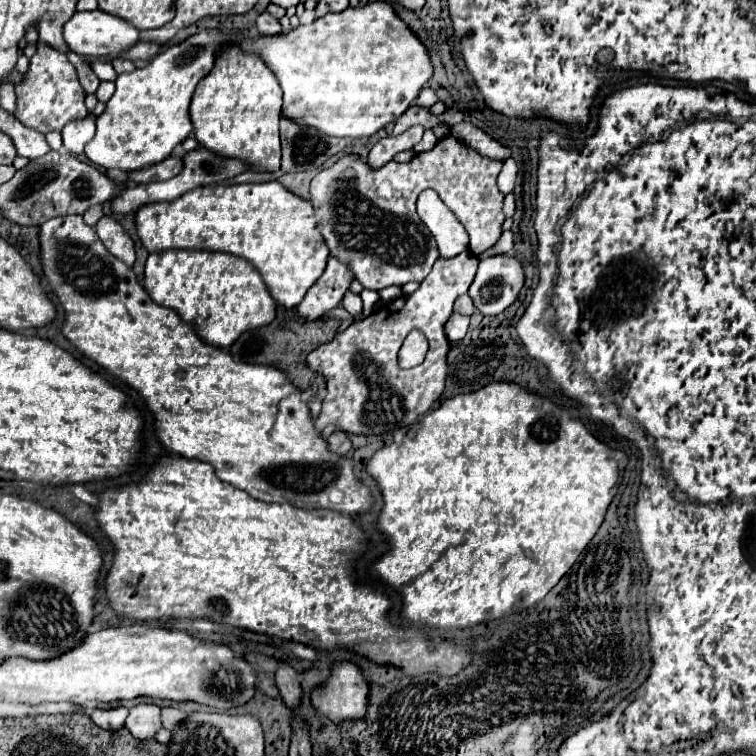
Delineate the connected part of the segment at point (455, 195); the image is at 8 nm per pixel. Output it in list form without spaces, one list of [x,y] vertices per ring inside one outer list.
[[[447,135],[431,151],[415,155],[409,163],[389,161],[379,169],[367,165],[359,155],[345,155],[315,175],[309,193],[317,229],[331,255],[349,265],[365,289],[379,291],[389,285],[401,287],[407,281],[423,281],[435,263],[435,239],[415,211],[415,201],[425,189],[435,189],[465,225],[473,255],[491,247],[499,239],[505,219],[501,211],[503,195],[497,189],[499,171],[501,161],[481,157],[475,149]]]

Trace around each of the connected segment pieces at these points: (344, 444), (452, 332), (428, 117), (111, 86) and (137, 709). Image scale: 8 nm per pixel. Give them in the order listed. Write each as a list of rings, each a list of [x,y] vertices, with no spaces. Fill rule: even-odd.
[[[335,431],[329,439],[327,439],[329,451],[337,453],[337,455],[345,455],[351,449],[351,441],[347,435],[343,435],[343,431]]]
[[[453,313],[453,317],[445,325],[445,333],[447,333],[447,337],[451,341],[457,341],[457,339],[463,339],[465,337],[467,327],[469,327],[469,317],[459,315],[459,313]]]
[[[411,105],[411,107],[409,107],[409,109],[395,121],[393,135],[399,135],[399,133],[407,131],[407,129],[413,127],[413,125],[423,125],[425,129],[431,129],[431,127],[437,125],[437,123],[439,123],[439,117],[435,117],[433,113],[429,113],[429,109]]]
[[[101,81],[99,87],[97,87],[97,91],[95,91],[97,99],[99,101],[105,101],[105,103],[111,99],[113,93],[115,93],[115,83],[113,81]]]
[[[139,703],[129,709],[129,715],[125,719],[125,727],[139,739],[149,739],[155,735],[155,731],[161,727],[159,721],[161,709],[153,703]]]

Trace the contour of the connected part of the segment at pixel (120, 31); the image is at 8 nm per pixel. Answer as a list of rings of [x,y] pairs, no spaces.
[[[99,9],[75,11],[73,17],[63,25],[63,39],[69,45],[69,49],[79,55],[117,55],[139,41],[139,29]]]

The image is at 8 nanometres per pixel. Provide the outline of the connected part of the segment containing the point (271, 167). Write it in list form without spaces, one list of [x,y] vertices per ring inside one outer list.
[[[227,47],[217,57],[213,71],[199,81],[191,99],[193,137],[199,141],[199,147],[219,157],[241,159],[251,171],[265,171],[265,173],[281,171],[279,121],[281,121],[281,87],[275,75],[257,55],[247,55],[239,51],[239,47]]]

